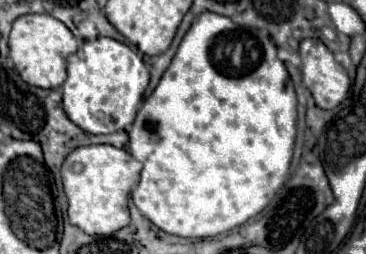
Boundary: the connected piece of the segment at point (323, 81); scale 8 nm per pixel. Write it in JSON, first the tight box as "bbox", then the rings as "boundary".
{"bbox":[300,38,350,110],"boundary":[[[306,38],[300,42],[302,80],[312,92],[316,106],[332,110],[342,104],[350,90],[350,78],[346,70],[334,60],[332,52],[322,40]]]}

